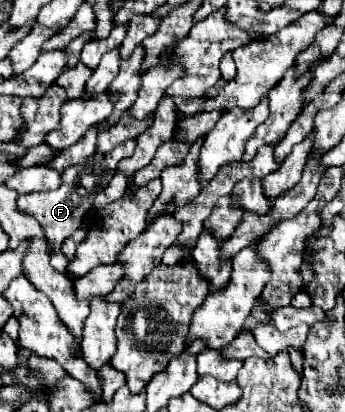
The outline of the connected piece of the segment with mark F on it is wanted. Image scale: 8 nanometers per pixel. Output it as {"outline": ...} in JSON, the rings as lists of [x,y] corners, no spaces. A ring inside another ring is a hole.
{"outline":[[[126,140],[120,146],[116,146],[114,150],[110,150],[108,154],[94,154],[90,158],[86,158],[88,164],[78,164],[78,166],[70,166],[64,170],[62,174],[62,186],[58,190],[52,192],[32,192],[32,194],[22,194],[18,198],[18,210],[26,210],[26,214],[34,216],[40,226],[44,228],[44,236],[48,240],[50,246],[50,264],[54,270],[64,272],[66,270],[66,256],[62,254],[60,246],[62,242],[80,228],[84,214],[92,208],[92,196],[98,194],[98,190],[102,190],[110,178],[114,176],[114,170],[118,168],[118,162],[122,158],[128,158],[136,148],[136,140]]]}

